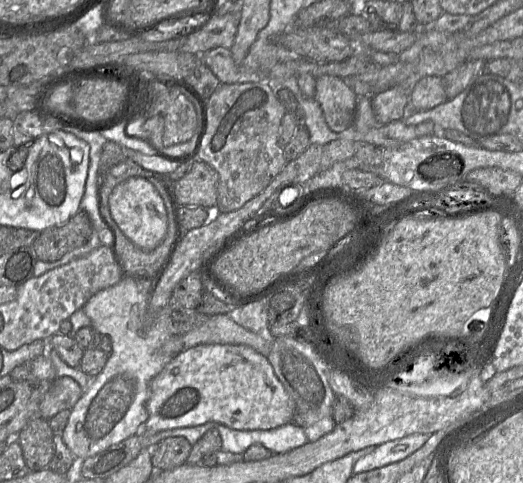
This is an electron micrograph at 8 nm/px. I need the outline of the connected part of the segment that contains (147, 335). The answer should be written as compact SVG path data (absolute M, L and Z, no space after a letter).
M123 276L117 284L93 295L82 308L90 318L93 329L111 338L113 348L104 369L96 377L90 378L90 386L71 409L68 423L62 433L65 444L78 462L140 433L148 419L146 403L149 398L149 384L174 358L162 354L162 346L174 335L172 309L168 305L159 311L151 310L152 289L152 279L133 279Z

